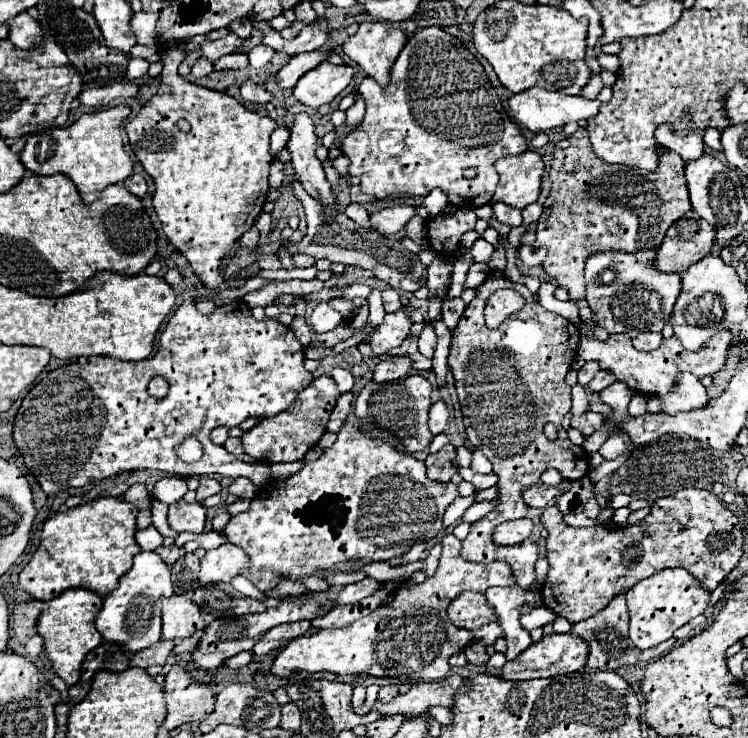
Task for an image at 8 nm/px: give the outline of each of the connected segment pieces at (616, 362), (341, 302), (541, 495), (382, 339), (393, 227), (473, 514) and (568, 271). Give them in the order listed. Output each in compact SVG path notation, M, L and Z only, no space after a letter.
M724 330L724 332L716 332L716 336L712 336L712 340L704 348L700 348L698 352L684 350L684 346L680 344L680 340L676 340L676 336L664 340L660 344L660 348L656 348L656 350L642 352L642 350L636 350L632 346L630 336L612 334L604 342L594 340L594 338L582 338L580 346L578 346L578 354L584 360L596 360L596 362L600 362L600 366L604 370L614 372L616 380L626 382L632 390L644 392L646 396L660 396L662 398L662 396L668 396L672 392L674 380L682 372L690 372L690 374L694 374L698 378L712 376L712 374L720 372L724 368L730 342L732 342L732 334L728 330Z
M336 298L330 300L328 303L333 309L341 312L344 318L352 319L359 312L359 307L354 306L354 304L347 299Z
M562 480L558 486L548 486L548 484L534 484L532 488L528 488L522 496L524 496L524 502L532 508L546 508L548 504L552 504L558 496L562 496L564 492L568 492L572 486L570 480Z
M402 306L396 312L390 312L384 316L384 322L374 330L370 346L376 356L388 354L392 348L400 346L404 338L408 336L412 326L412 320L406 314L406 306Z
M402 204L402 206L390 206L374 212L370 216L370 222L372 222L372 230L380 234L394 234L400 232L406 226L406 222L414 216L416 216L416 208Z
M484 500L484 502L474 502L462 516L462 520L466 522L476 522L480 518L484 518L488 512L492 512L496 508L496 500Z
M578 128L554 146L548 174L552 188L536 224L534 246L548 250L542 268L568 290L572 302L586 298L584 264L590 254L622 250L636 254L638 262L654 266L666 230L688 212L684 160L668 148L660 148L658 154L658 168L654 172L606 164L592 152L586 128Z

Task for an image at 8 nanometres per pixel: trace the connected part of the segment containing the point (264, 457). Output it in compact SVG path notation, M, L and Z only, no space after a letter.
M318 376L312 380L310 386L300 390L296 396L292 408L286 408L278 416L262 418L252 430L242 434L242 444L248 456L262 460L262 462L292 462L304 458L304 454L320 440L320 436L326 432L328 416L338 400L340 392L336 382L330 376Z

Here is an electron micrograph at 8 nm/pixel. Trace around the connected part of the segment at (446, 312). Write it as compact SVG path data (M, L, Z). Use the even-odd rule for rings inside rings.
M454 298L454 300L445 300L442 303L442 320L446 327L451 331L456 328L462 312L464 312L466 304L462 302L462 298Z

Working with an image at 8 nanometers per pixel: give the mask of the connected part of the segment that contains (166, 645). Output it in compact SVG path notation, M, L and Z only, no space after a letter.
M160 640L156 644L152 644L150 648L144 648L140 652L136 652L132 656L132 666L144 668L150 676L156 676L162 672L166 658L170 656L170 652L174 650L174 642L170 640Z

